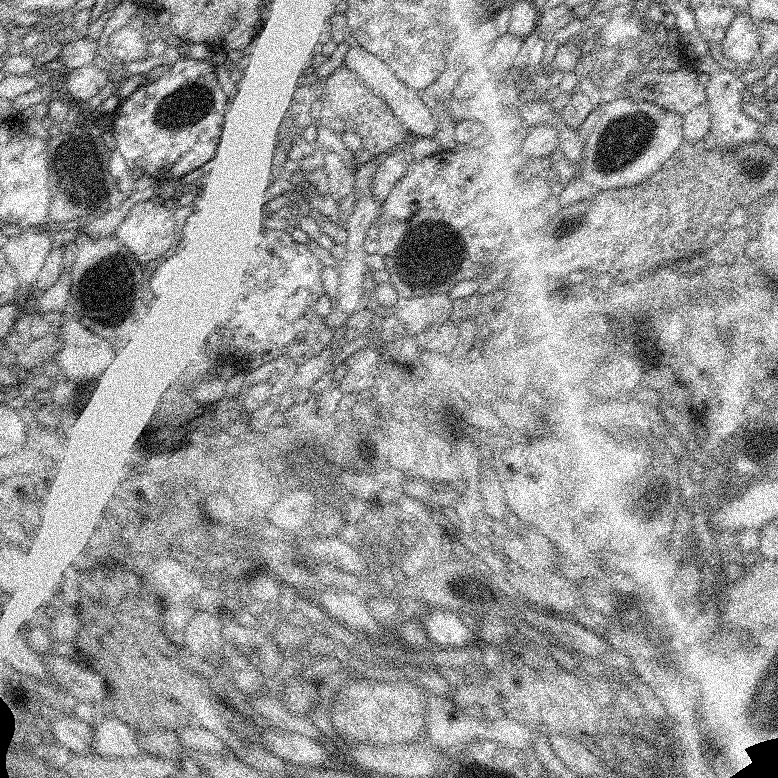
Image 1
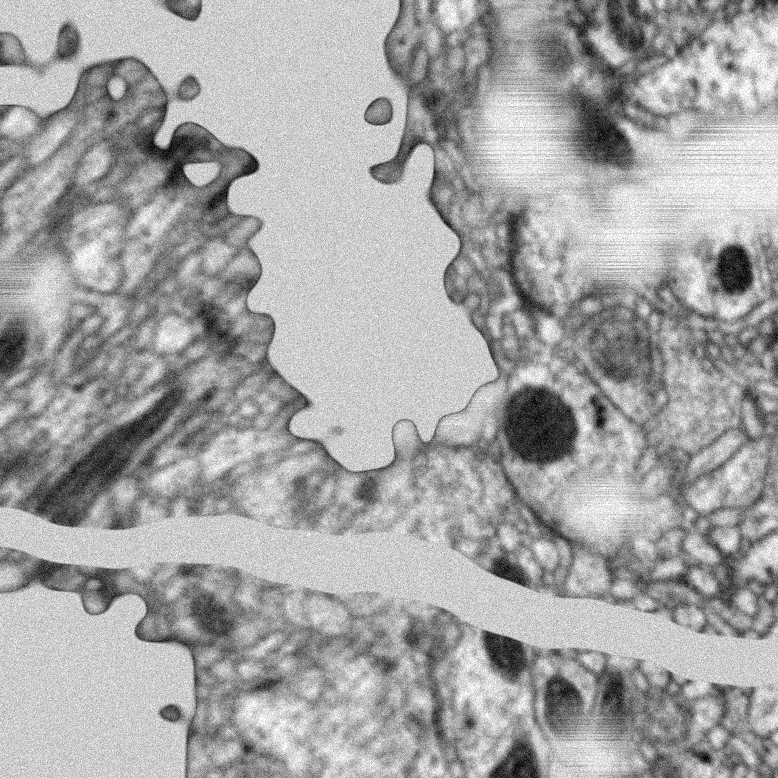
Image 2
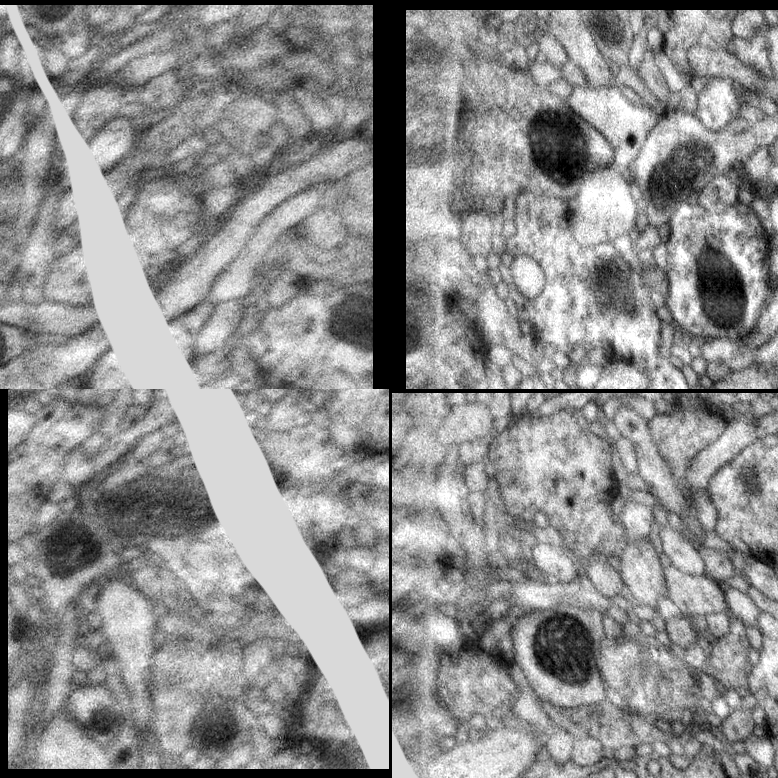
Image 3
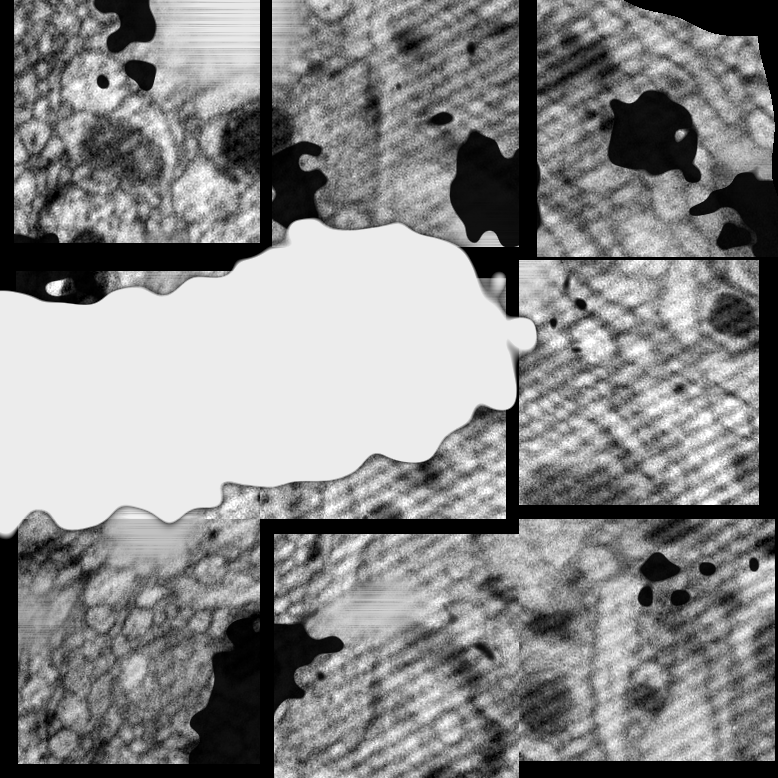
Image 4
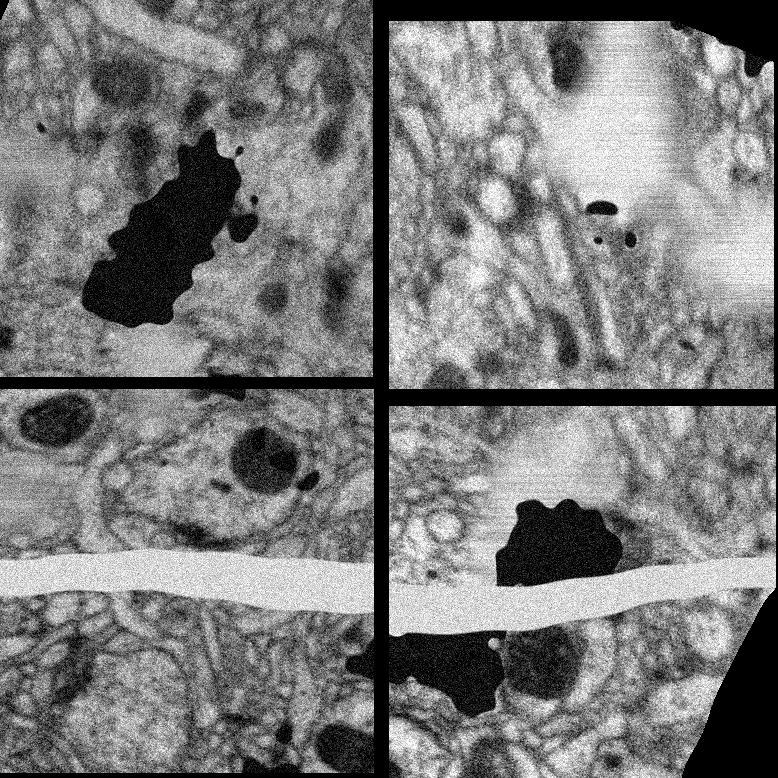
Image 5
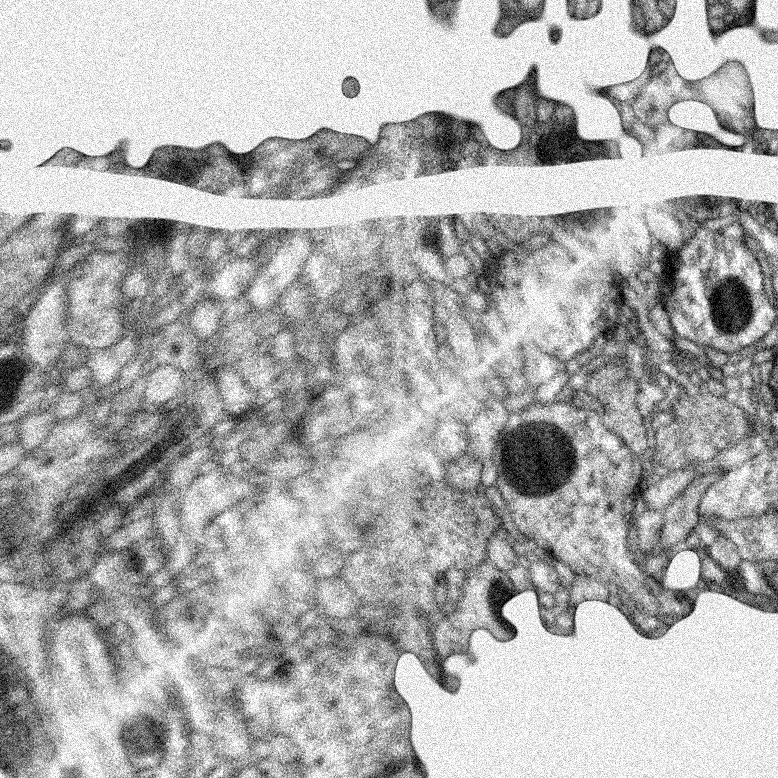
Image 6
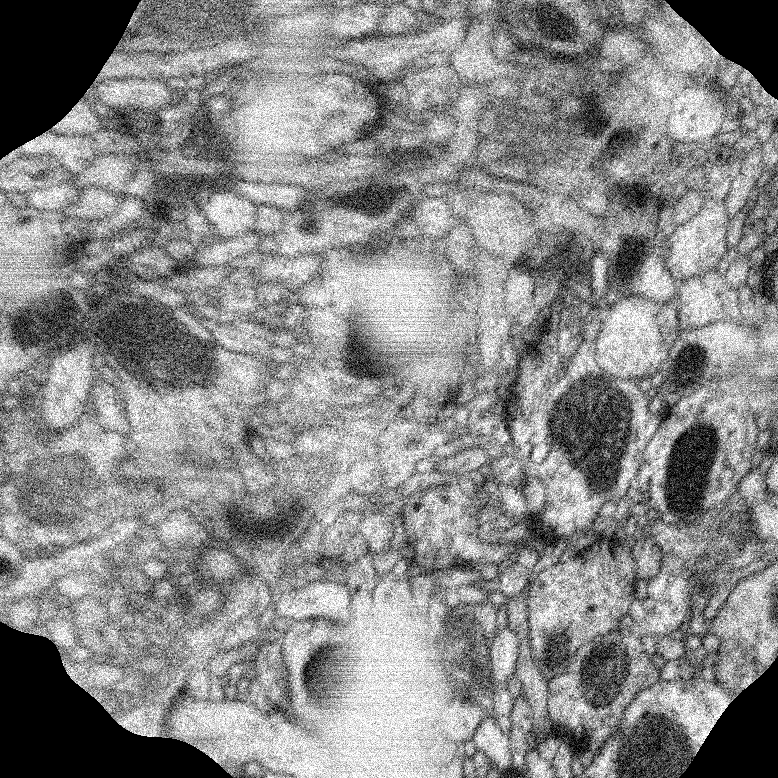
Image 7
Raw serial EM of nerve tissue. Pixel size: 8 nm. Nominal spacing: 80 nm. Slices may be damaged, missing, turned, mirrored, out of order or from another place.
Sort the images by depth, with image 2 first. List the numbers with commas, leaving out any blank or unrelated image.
2, 6, 1, 5, 4, 3, 7

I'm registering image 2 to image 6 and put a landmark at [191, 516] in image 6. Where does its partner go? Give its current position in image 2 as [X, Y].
[201, 468]

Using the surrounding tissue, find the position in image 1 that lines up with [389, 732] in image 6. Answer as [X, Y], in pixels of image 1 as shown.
[736, 292]

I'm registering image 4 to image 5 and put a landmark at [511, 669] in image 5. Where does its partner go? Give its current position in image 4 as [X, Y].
[224, 171]

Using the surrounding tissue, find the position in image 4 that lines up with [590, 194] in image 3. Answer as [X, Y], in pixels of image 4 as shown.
[233, 177]

